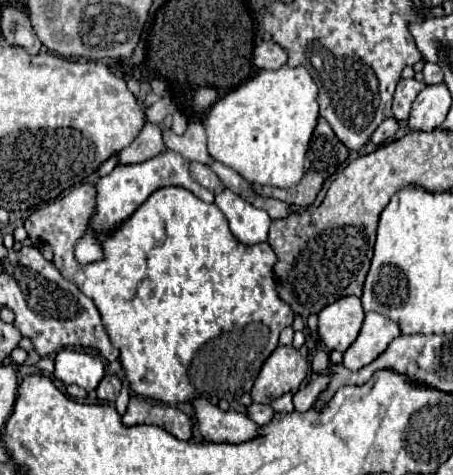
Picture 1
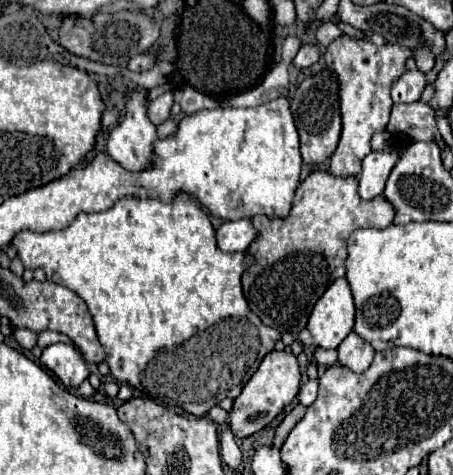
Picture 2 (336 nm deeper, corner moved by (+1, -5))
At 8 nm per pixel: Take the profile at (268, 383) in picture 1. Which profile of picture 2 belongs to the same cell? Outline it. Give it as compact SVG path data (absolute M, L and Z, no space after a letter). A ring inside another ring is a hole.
M277 350L269 352L263 358L257 372L253 374L253 378L245 384L245 388L233 402L233 410L229 416L233 434L239 438L245 438L245 436L251 436L251 434L259 432L261 428L265 428L289 402L293 402L293 398L300 390L300 385L301 372L297 358L291 352L277 352Z

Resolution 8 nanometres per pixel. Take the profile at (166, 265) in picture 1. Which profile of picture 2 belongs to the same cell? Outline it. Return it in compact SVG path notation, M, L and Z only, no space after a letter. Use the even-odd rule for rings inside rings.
M185 192L175 194L173 202L161 202L159 198L137 198L137 196L125 196L119 202L115 202L113 208L103 210L103 212L81 212L77 218L63 230L47 230L47 232L33 232L33 230L21 230L15 234L11 240L13 246L17 248L17 256L25 264L25 268L43 268L47 274L47 280L55 284L63 284L69 290L77 292L85 302L87 308L93 316L95 330L99 336L99 342L103 344L103 350L107 354L107 364L117 382L127 382L133 388L145 392L149 398L153 398L159 404L165 406L179 406L187 414L193 416L203 416L207 414L213 406L217 406L223 398L237 398L241 394L241 384L249 372L249 376L255 374L259 368L263 356L275 348L275 342L281 338L281 332L275 328L265 326L251 310L249 304L243 296L241 290L241 274L245 272L250 264L255 264L253 256L247 256L247 252L227 253L221 252L217 246L215 238L215 228L211 224L211 218L203 208L199 206L197 200L187 196Z

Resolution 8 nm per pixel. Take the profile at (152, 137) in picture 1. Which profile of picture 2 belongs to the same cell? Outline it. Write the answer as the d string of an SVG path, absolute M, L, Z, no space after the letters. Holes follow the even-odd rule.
M163 92L159 98L151 100L147 104L147 116L149 120L159 126L161 122L165 122L169 118L169 112L171 112L171 106L173 106L173 92Z

